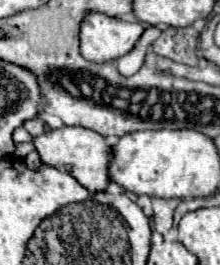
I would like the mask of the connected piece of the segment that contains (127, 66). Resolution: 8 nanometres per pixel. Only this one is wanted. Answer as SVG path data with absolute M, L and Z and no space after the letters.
M147 26L145 34L141 34L141 38L137 40L137 46L133 46L133 50L129 54L125 54L117 60L117 68L123 76L133 76L141 68L151 42L155 38L159 38L159 34L161 34L161 30L157 26Z

